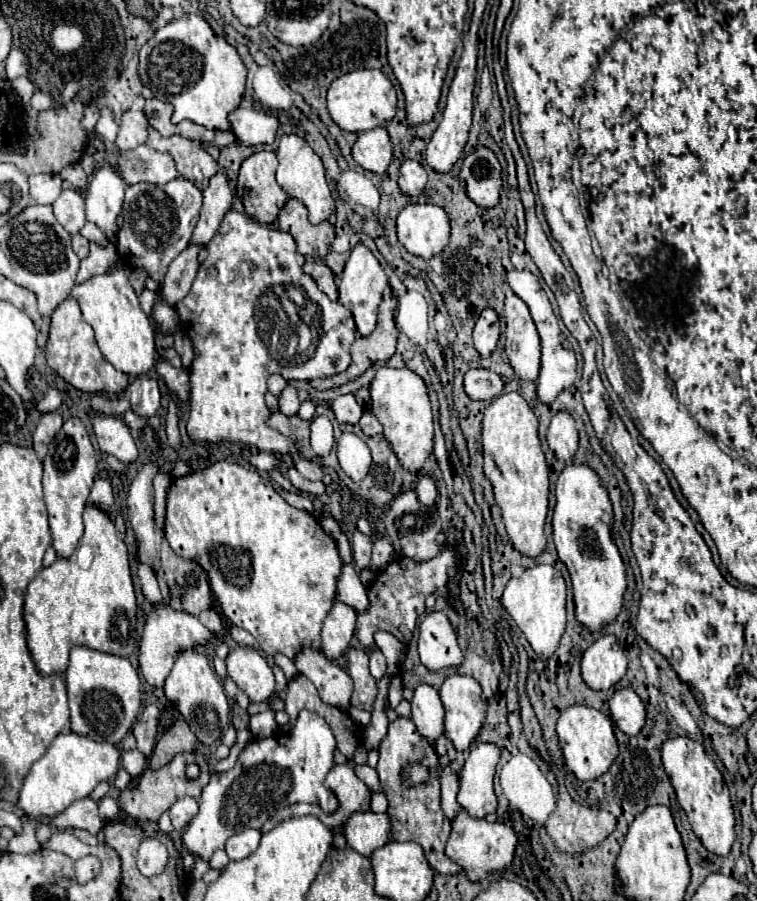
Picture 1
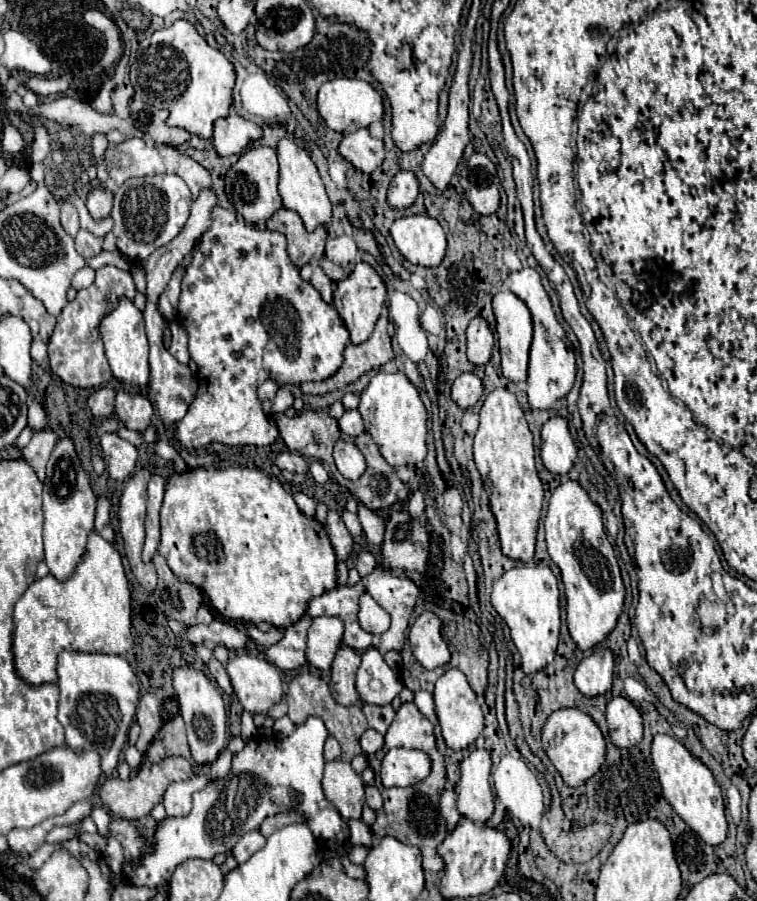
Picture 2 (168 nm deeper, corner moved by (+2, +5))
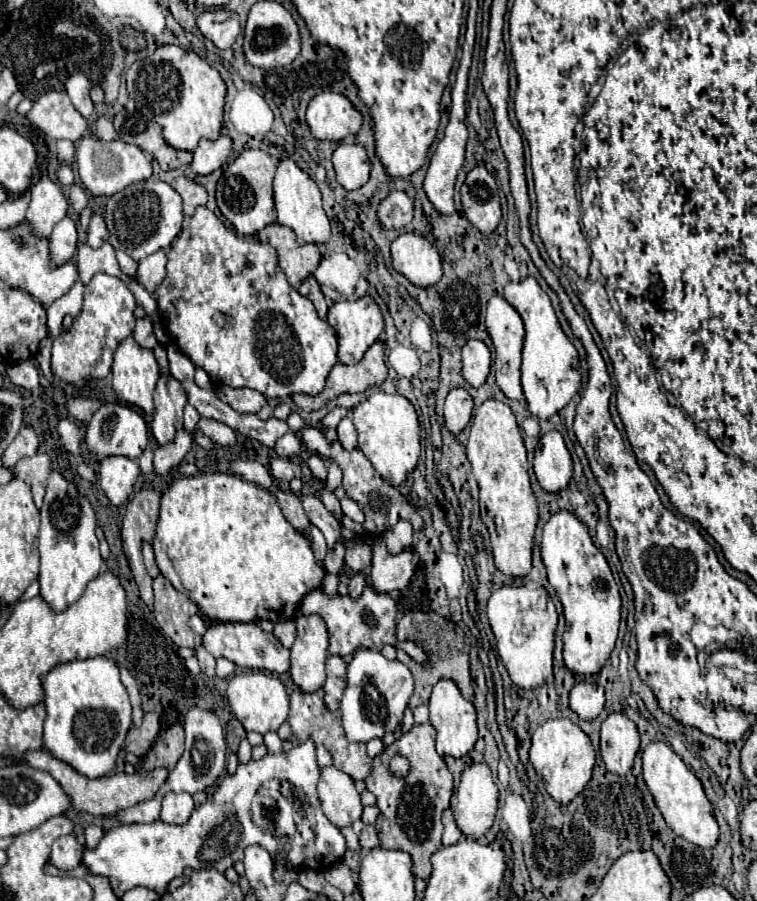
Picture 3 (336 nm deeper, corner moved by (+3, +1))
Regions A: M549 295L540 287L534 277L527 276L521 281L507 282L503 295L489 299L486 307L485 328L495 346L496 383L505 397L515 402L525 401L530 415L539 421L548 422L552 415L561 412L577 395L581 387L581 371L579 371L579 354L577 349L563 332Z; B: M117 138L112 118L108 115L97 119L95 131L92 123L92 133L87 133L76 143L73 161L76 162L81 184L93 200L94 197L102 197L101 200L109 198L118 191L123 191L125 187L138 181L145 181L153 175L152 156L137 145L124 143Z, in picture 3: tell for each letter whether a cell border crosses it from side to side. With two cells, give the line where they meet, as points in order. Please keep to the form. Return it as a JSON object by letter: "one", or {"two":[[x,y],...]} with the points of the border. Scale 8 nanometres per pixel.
{"A":{"two":[[503,295],[523,323],[524,334],[519,379],[526,401]]},"B":{"two":[[92,132],[98,138],[105,140],[116,139]]}}

